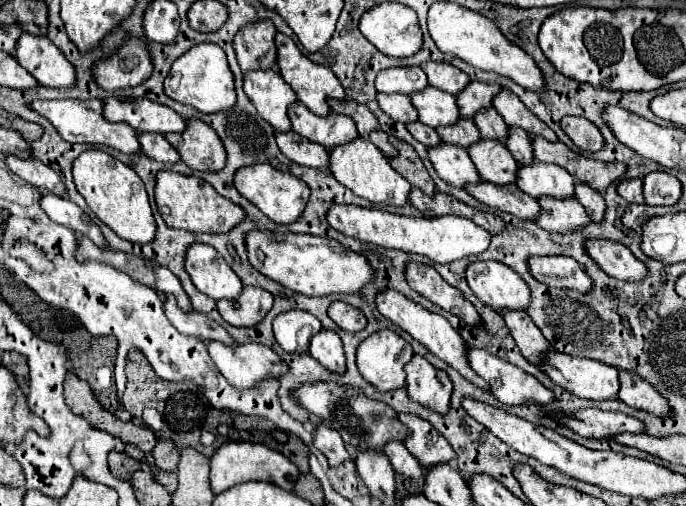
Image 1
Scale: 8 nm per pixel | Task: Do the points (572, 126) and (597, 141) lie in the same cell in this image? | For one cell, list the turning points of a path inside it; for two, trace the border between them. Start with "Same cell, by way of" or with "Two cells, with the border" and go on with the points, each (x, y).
Same cell, by way of (586, 127)

